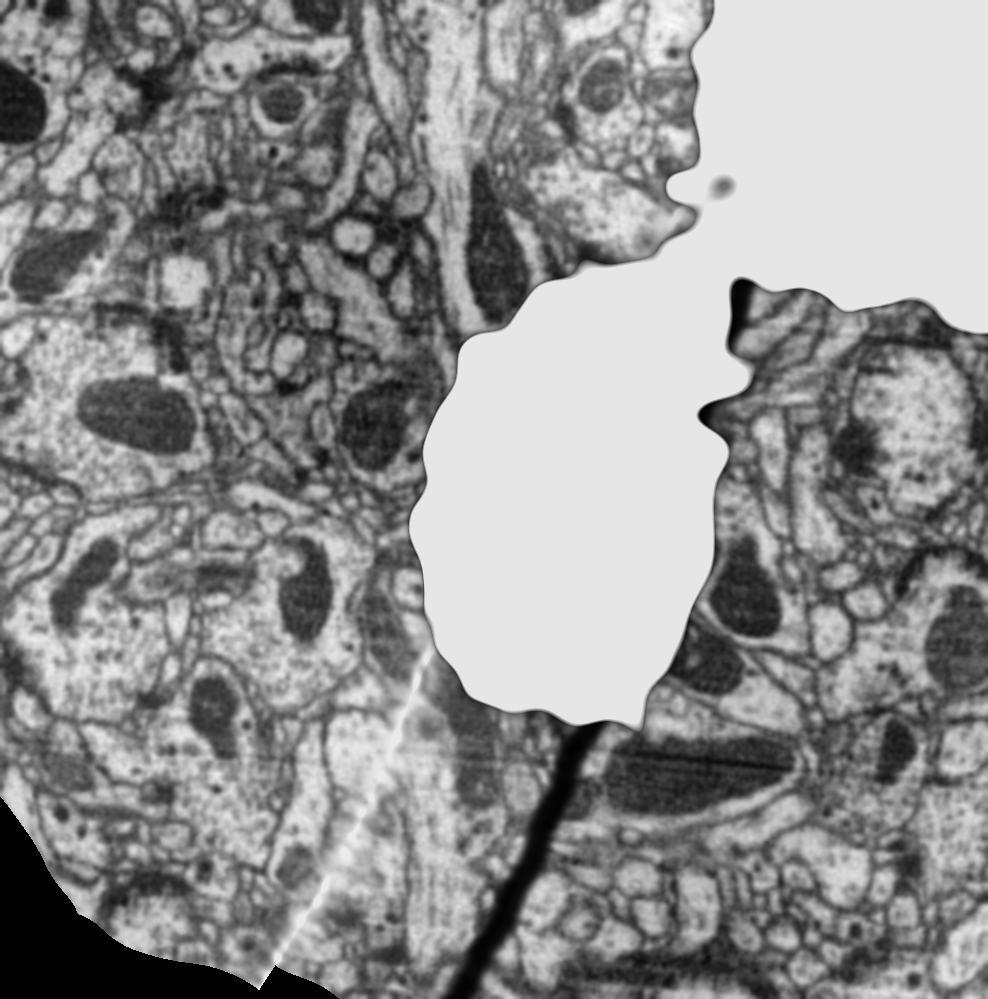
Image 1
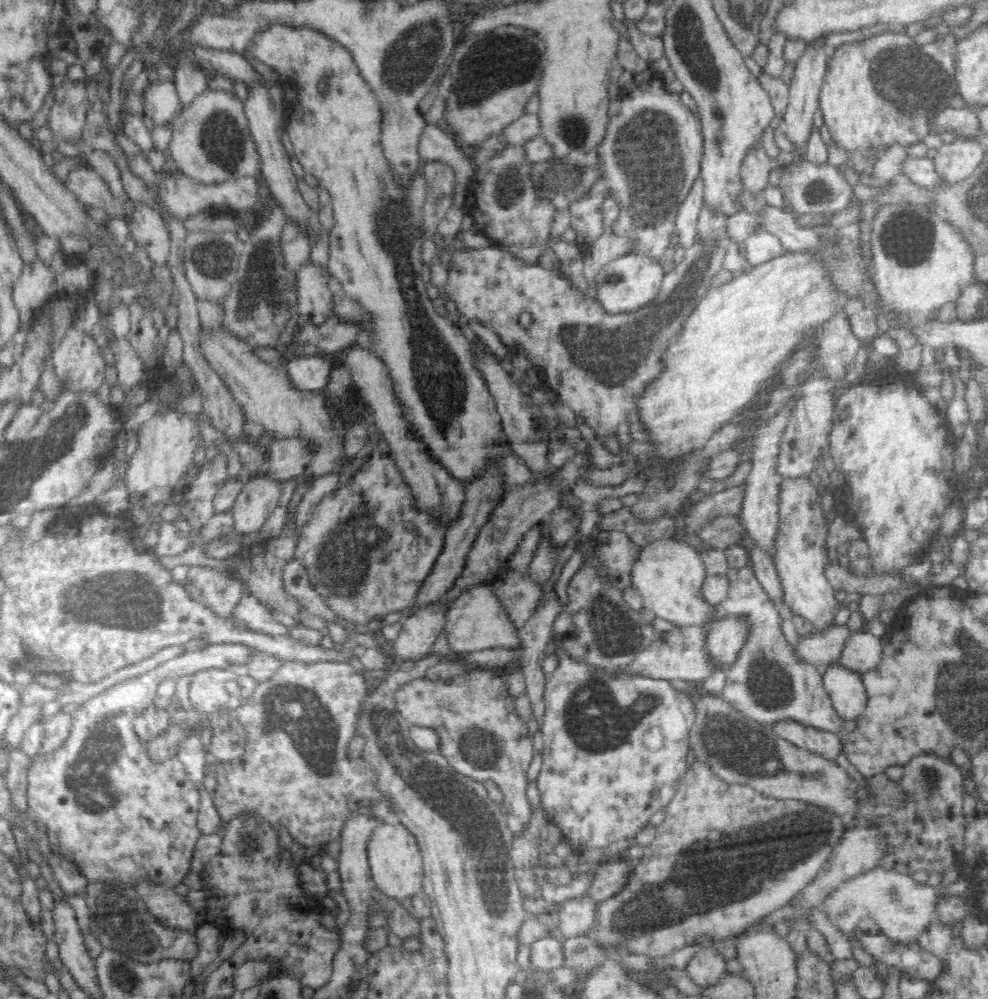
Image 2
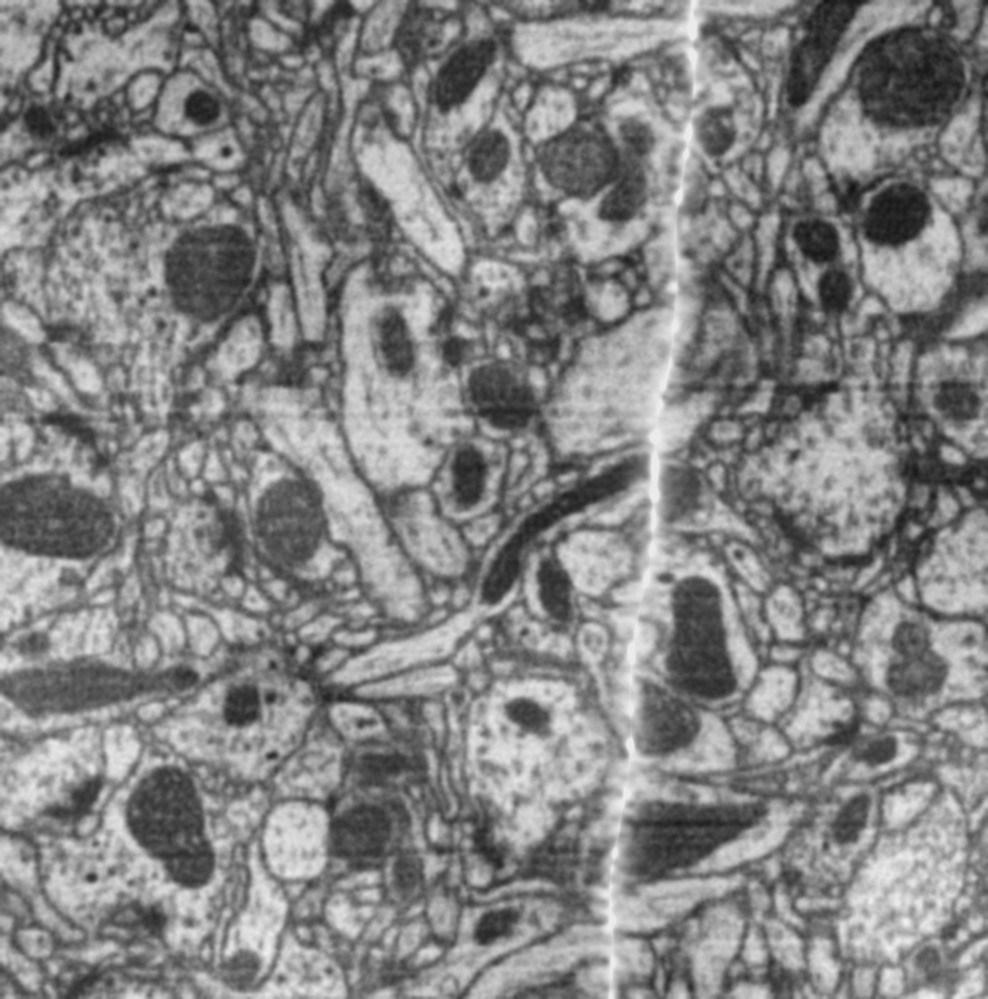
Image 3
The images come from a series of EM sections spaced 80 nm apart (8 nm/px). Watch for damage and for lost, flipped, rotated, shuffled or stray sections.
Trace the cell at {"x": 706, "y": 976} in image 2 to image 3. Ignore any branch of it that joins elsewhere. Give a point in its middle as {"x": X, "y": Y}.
{"x": 634, "y": 959}

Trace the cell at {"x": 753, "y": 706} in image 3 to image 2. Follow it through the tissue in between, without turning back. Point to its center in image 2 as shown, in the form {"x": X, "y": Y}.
{"x": 847, "y": 690}

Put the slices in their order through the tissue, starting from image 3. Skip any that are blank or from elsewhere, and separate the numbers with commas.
3, 1, 2

